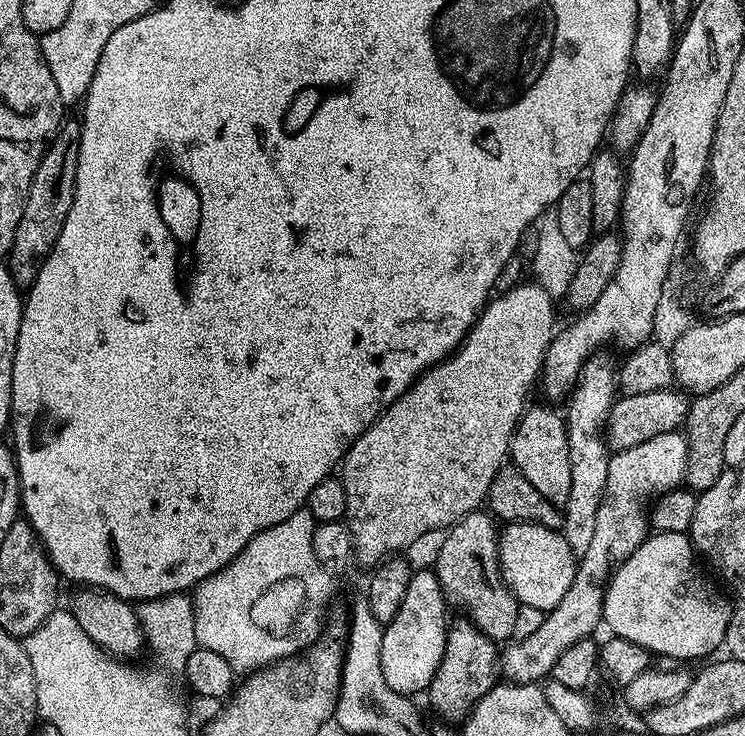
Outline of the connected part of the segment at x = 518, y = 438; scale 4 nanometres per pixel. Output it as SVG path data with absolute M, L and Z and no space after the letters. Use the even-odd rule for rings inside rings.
M529 407L516 423L516 433L510 445L510 460L516 471L521 472L551 504L563 506L570 498L570 446L566 420L552 408Z

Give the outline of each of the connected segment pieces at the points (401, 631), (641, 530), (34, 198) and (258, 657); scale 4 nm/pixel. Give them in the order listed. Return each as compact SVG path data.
M413 571L410 578L410 587L406 589L406 598L402 598L402 606L398 614L389 624L384 625L382 634L382 678L386 678L386 686L394 690L399 696L415 697L415 692L427 693L434 674L438 674L438 666L442 662L442 654L446 650L446 638L450 627L450 620L444 617L446 601L444 592L440 589L440 583L435 571Z
M677 430L658 434L650 442L630 446L621 452L612 452L606 474L604 501L598 506L598 526L590 550L579 557L576 577L566 590L566 595L558 606L547 613L538 626L538 631L530 638L522 638L509 643L498 660L498 668L505 681L514 684L535 684L543 681L551 673L554 662L574 642L582 642L593 635L596 627L601 627L604 619L604 590L616 567L642 543L650 532L650 501L671 492L684 479L688 465L688 437Z
M65 119L45 148L42 162L38 162L38 170L34 170L34 178L22 206L22 218L18 222L18 230L14 230L14 242L6 257L6 267L21 290L31 288L45 256L52 253L52 247L58 242L58 234L62 234L66 214L70 214L78 174L80 126L79 119Z
M305 506L299 508L286 522L262 530L222 570L196 585L192 596L194 606L194 634L196 643L214 654L226 658L237 674L259 672L270 664L299 656L310 642L321 639L324 607L332 600L334 577L318 562L314 554L314 530L318 521Z

